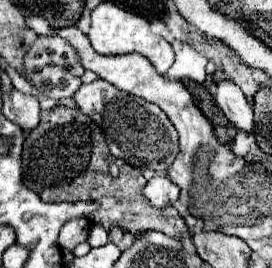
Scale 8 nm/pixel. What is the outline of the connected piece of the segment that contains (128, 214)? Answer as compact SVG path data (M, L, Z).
M57 106L41 112L41 122L29 132L23 144L23 184L39 194L45 202L97 202L99 208L87 218L89 224L99 224L107 232L117 226L131 232L135 238L149 230L159 230L171 238L183 240L191 232L175 208L165 208L161 214L145 198L143 188L147 180L139 168L111 156L99 126L87 118L79 108Z

